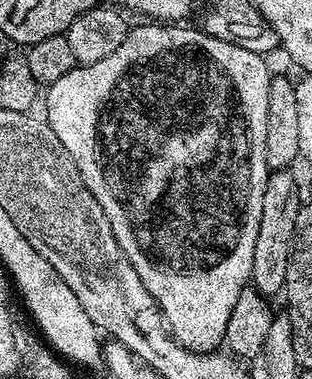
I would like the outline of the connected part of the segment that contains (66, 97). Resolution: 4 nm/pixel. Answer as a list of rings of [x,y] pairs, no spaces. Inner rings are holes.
[[[141,22],[141,25],[130,27],[127,38],[123,38],[123,42],[119,45],[115,54],[111,54],[108,58],[103,58],[99,62],[91,62],[90,64],[82,64],[73,68],[67,74],[63,74],[63,78],[59,78],[59,82],[48,85],[46,94],[43,96],[43,104],[45,100],[44,119],[49,121],[51,130],[55,130],[59,142],[63,142],[63,146],[67,150],[67,154],[71,154],[71,158],[75,162],[75,166],[79,170],[79,174],[83,178],[83,182],[87,186],[87,190],[91,190],[91,194],[95,194],[95,202],[99,202],[99,206],[103,206],[103,214],[107,214],[107,222],[111,222],[111,234],[115,234],[115,242],[119,242],[119,246],[123,250],[123,254],[127,254],[127,258],[131,262],[131,266],[135,266],[135,274],[139,274],[143,286],[147,286],[147,294],[151,294],[151,298],[155,298],[157,308],[161,312],[162,318],[169,329],[169,335],[173,337],[177,343],[181,344],[187,350],[192,352],[215,352],[225,344],[225,335],[227,334],[227,322],[231,319],[231,310],[235,310],[235,301],[239,299],[239,294],[250,283],[251,280],[251,258],[255,258],[255,238],[259,238],[259,218],[263,215],[263,190],[267,190],[267,182],[271,175],[271,169],[267,166],[267,90],[271,79],[271,71],[265,63],[266,57],[255,54],[251,50],[243,50],[243,46],[231,46],[231,42],[223,42],[219,38],[211,38],[200,27],[185,28],[189,26],[178,26],[175,24],[163,24],[160,22]]]

